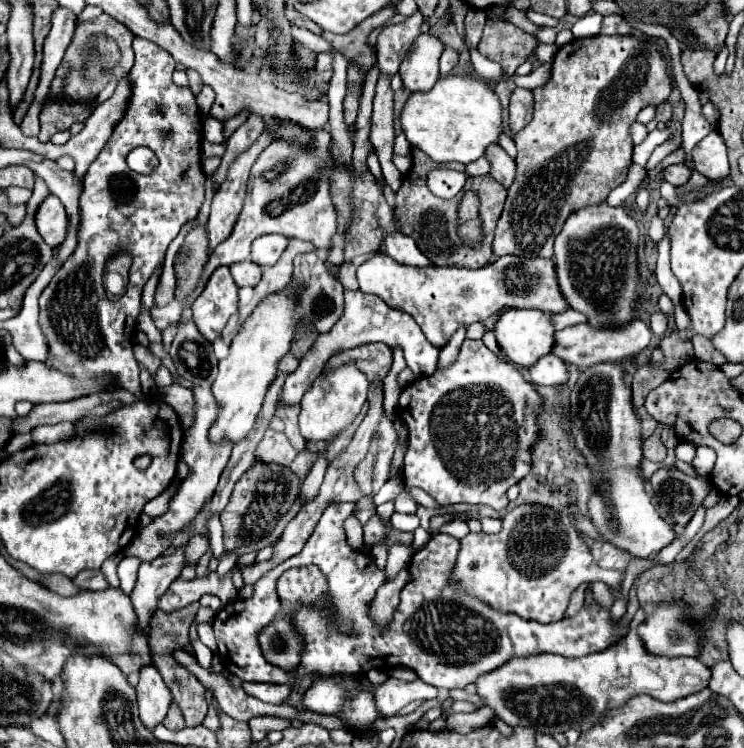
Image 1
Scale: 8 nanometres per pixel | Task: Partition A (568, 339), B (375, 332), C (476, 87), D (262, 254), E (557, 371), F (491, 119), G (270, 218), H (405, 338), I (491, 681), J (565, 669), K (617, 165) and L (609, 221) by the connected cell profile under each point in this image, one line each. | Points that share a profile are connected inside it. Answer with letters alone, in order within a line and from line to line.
A
B H
C F
D
E
G
I J
K
L

